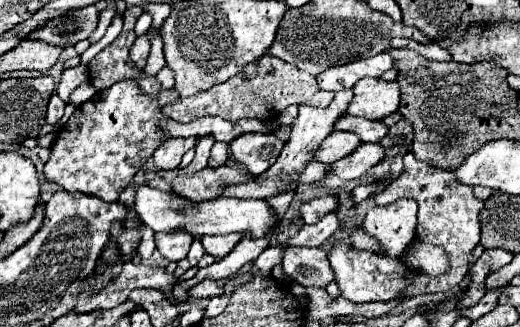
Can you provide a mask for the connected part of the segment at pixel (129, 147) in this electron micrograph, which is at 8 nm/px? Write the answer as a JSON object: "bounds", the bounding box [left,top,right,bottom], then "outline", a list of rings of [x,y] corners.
{"bounds":[45,79,273,203],"outline":[[[127,79],[95,93],[87,103],[75,109],[51,147],[51,157],[45,163],[45,177],[67,191],[83,191],[109,203],[119,199],[121,189],[129,185],[143,161],[147,161],[167,137],[203,137],[213,133],[215,141],[231,143],[231,139],[243,133],[271,133],[271,125],[273,121],[267,119],[225,121],[221,117],[203,117],[195,123],[181,125],[161,115],[157,97],[143,95],[139,85]]]}

